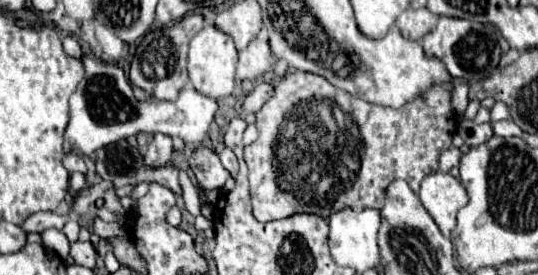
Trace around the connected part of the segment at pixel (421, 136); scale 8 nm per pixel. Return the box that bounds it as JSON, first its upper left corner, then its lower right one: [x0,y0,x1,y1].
[245,72,457,222]

